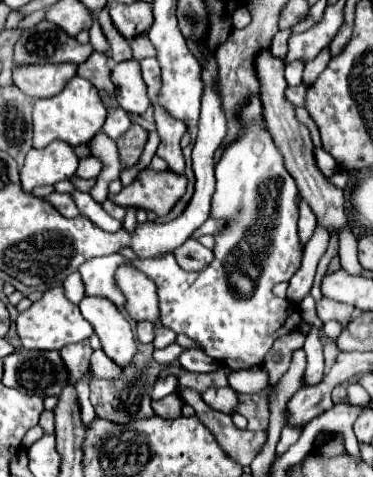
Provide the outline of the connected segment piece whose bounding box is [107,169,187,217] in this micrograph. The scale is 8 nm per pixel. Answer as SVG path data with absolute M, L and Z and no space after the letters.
M143 169L131 185L123 187L117 195L109 193L107 199L121 207L135 205L153 211L159 217L165 217L175 207L175 203L185 195L185 189L187 189L185 175L173 175L171 171L155 173Z

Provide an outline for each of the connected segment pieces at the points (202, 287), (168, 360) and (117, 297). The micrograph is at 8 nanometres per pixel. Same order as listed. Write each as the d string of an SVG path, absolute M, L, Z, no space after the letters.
M259 95L253 97L245 109L241 109L241 123L245 127L243 135L225 147L221 161L215 165L217 189L211 203L211 217L223 219L225 225L219 233L215 233L215 259L211 265L199 273L189 273L177 267L177 261L171 253L153 259L129 261L139 271L145 271L145 275L151 275L151 279L157 283L161 323L165 323L165 327L173 329L175 333L185 333L193 341L201 343L209 357L221 359L231 369L251 369L261 365L273 341L281 335L297 331L297 323L301 323L297 305L275 297L272 291L278 283L288 282L301 265L303 243L299 241L297 233L299 191L293 183L293 177L285 171L281 153L277 151L269 131L261 125L265 121L261 115Z
M171 343L171 345L167 345L165 349L155 349L155 351L153 351L153 359L157 359L157 363L161 363L161 365L171 365L171 363L175 363L175 361L179 359L179 355L181 355L183 351L185 351L185 349L183 349L181 345Z
M113 253L107 257L93 257L85 261L79 267L79 273L85 283L85 293L109 299L111 303L115 303L117 309L121 309L125 303L125 297L121 295L121 291L117 291L117 285L113 283L113 271L117 271L117 267L123 261L127 259L119 253Z

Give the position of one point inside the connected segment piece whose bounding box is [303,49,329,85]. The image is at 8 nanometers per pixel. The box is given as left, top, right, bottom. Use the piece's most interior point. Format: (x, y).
(312, 70)

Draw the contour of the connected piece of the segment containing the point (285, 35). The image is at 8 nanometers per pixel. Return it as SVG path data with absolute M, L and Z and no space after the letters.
M281 29L281 31L277 31L277 35L271 41L271 51L273 51L273 55L279 55L279 59L285 59L289 37L291 37L291 29Z

